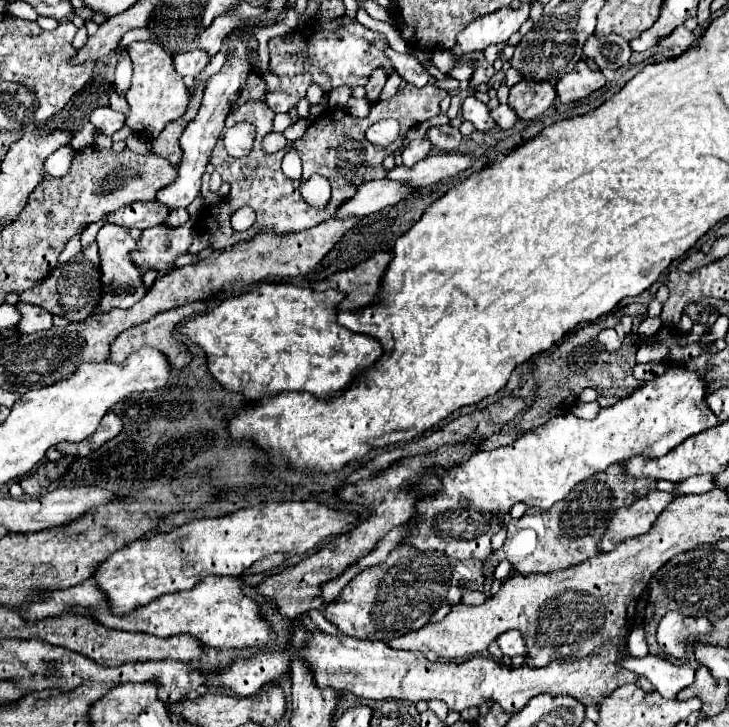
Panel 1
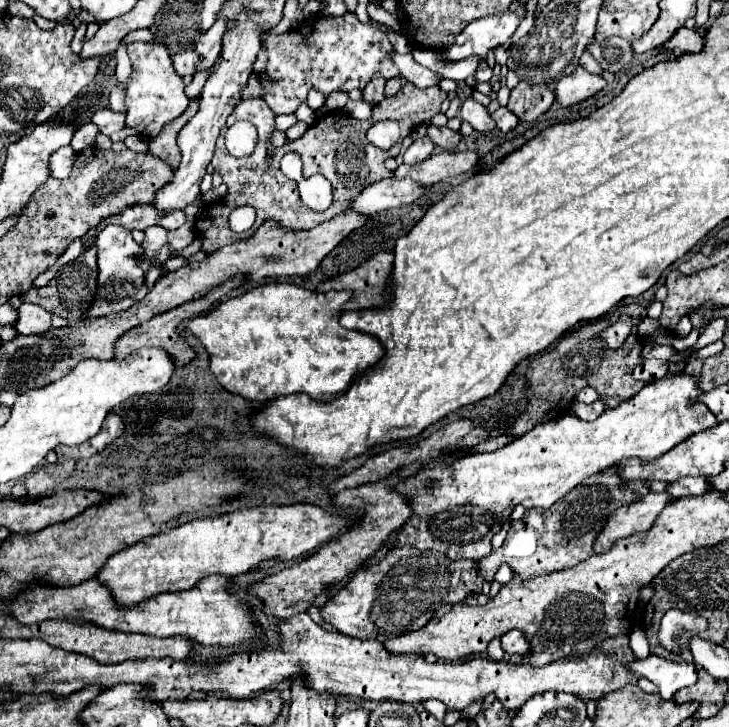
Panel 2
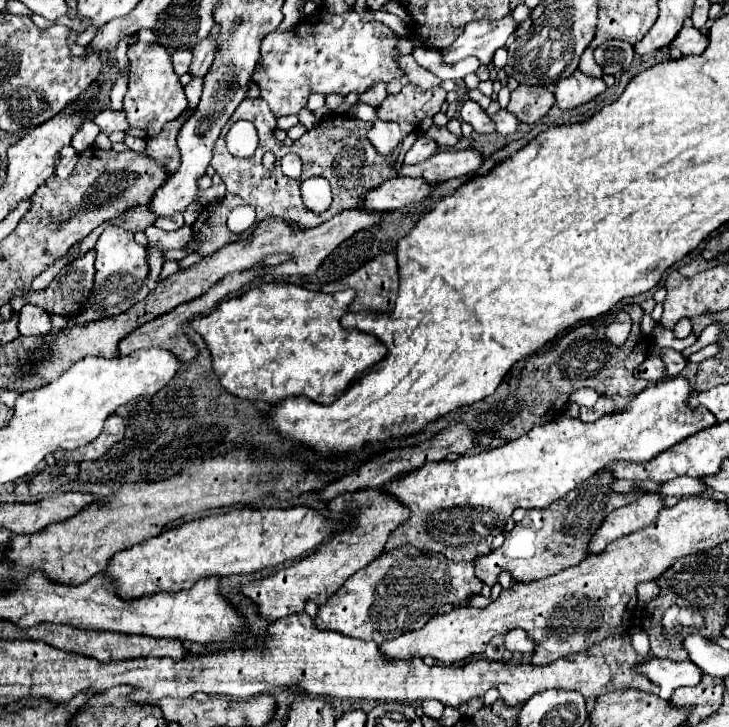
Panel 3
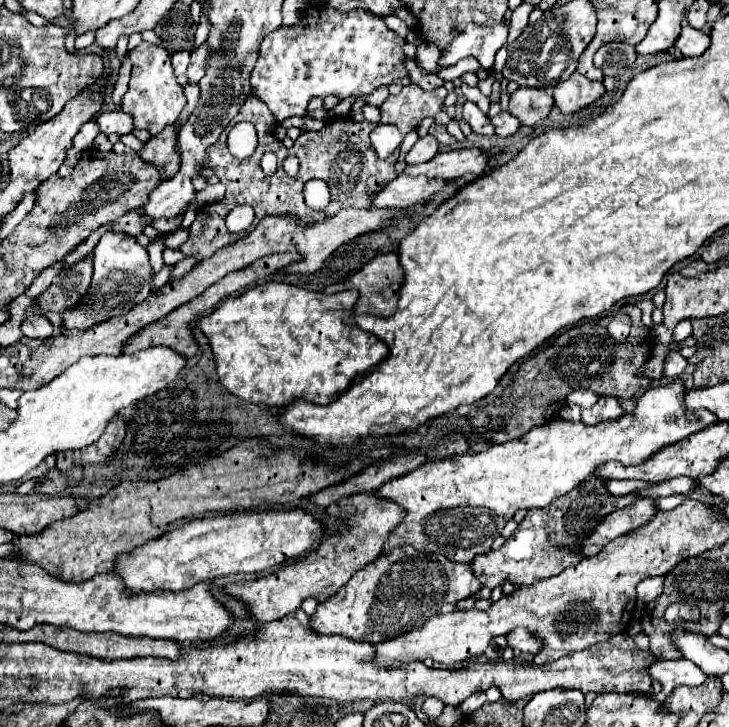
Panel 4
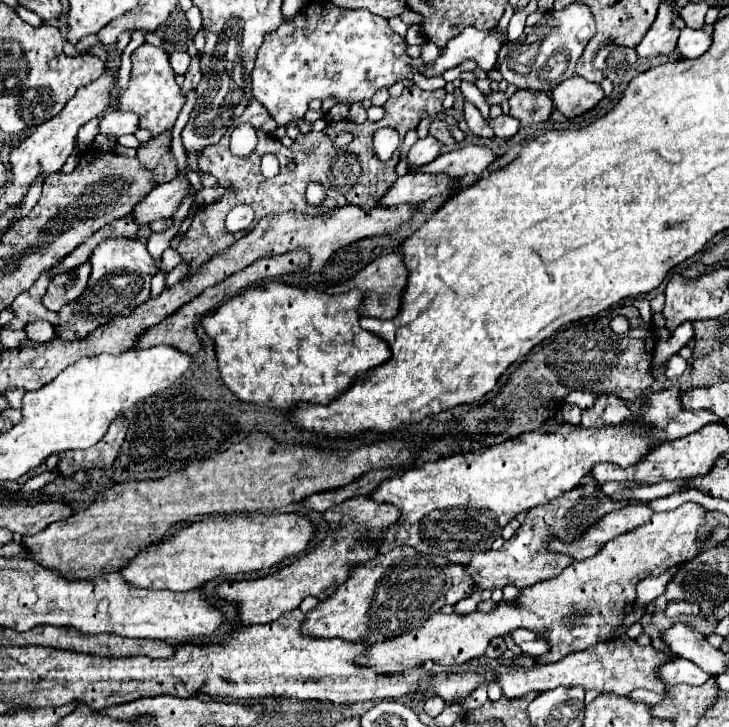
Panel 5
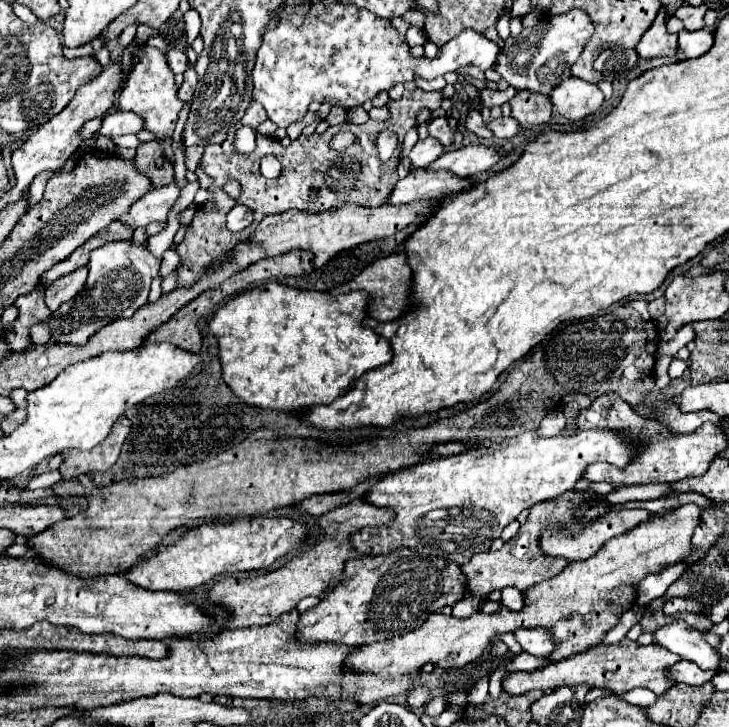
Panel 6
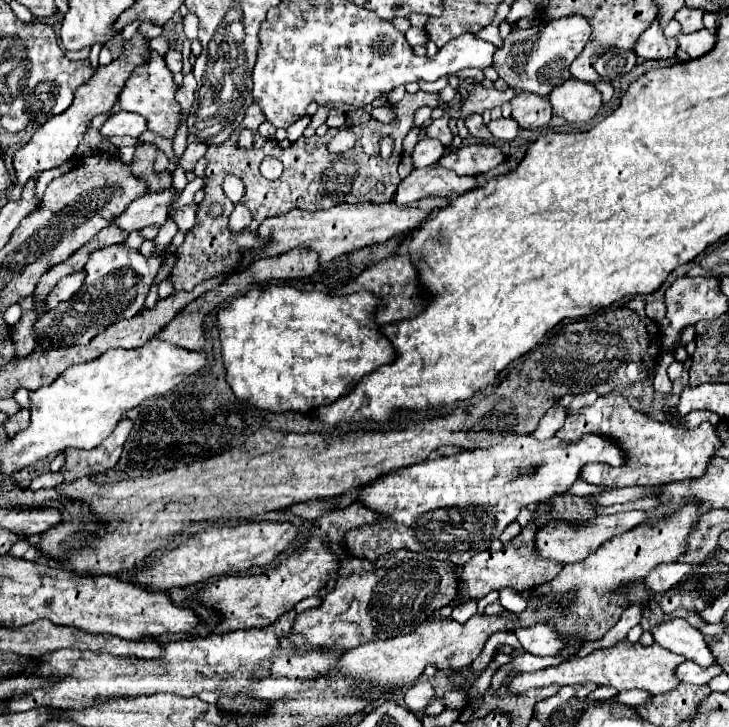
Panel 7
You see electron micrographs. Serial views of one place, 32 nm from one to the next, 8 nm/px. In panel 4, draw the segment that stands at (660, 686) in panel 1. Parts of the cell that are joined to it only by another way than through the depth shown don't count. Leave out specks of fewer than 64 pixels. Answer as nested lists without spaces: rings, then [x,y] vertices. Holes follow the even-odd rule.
[[[682,658],[682,660],[654,660],[654,664],[648,666],[648,674],[656,682],[660,682],[661,692],[654,694],[637,691],[636,694],[654,698],[659,702],[666,700],[676,686],[700,686],[706,680],[706,674],[686,658]]]

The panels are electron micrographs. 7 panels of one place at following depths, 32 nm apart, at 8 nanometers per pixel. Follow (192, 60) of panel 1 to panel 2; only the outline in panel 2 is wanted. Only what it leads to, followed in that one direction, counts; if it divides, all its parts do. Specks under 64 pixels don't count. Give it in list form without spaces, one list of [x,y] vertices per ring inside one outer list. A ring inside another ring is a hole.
[[[186,50],[186,52],[178,52],[176,56],[172,56],[174,60],[174,70],[180,76],[194,76],[198,70],[196,66],[202,62],[200,54],[194,50]]]

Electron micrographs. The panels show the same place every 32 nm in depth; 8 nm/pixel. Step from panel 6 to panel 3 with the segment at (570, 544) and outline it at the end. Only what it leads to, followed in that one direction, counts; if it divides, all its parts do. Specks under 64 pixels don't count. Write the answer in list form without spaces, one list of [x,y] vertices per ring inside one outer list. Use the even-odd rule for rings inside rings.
[[[648,492],[648,494],[642,494],[636,502],[614,510],[604,520],[600,530],[594,534],[594,538],[590,542],[590,552],[600,554],[614,540],[650,526],[656,520],[658,512],[664,508],[662,500],[664,500],[662,494]]]

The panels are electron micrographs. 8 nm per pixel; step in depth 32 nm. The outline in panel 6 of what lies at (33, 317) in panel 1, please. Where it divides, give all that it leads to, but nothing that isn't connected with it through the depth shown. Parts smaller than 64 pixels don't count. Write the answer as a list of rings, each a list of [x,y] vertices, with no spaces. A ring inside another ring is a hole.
[[[48,322],[34,324],[34,326],[30,328],[30,338],[32,338],[32,340],[38,340],[38,344],[46,344],[46,342],[52,338],[50,324],[48,324]]]

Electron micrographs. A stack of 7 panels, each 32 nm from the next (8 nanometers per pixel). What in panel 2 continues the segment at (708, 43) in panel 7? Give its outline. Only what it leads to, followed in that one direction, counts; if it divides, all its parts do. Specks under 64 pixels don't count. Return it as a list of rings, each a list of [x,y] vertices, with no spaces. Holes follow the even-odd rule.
[[[678,28],[672,40],[664,42],[664,48],[678,48],[682,52],[700,52],[702,50],[702,34],[698,30]]]

